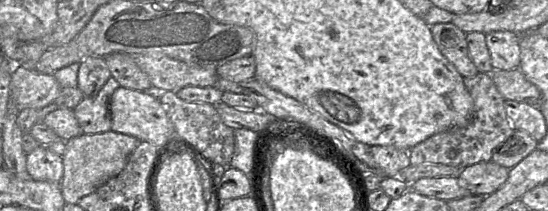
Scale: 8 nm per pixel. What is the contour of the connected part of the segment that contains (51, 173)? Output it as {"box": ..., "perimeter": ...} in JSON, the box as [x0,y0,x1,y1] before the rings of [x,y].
{"box":[26,145,64,184],"perimeter":[[[43,145],[27,154],[26,167],[29,178],[35,181],[60,184],[64,174],[62,157]]]}

